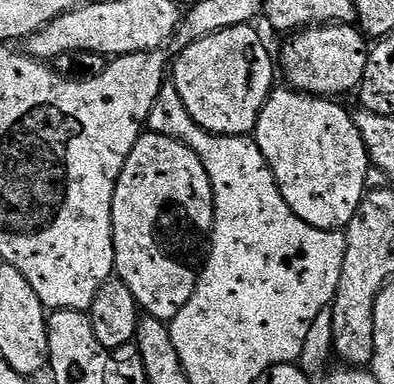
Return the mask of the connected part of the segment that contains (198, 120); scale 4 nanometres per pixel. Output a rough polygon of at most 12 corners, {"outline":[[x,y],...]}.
{"outline":[[254,26],[226,28],[174,56],[186,118],[259,123],[277,67]]}

